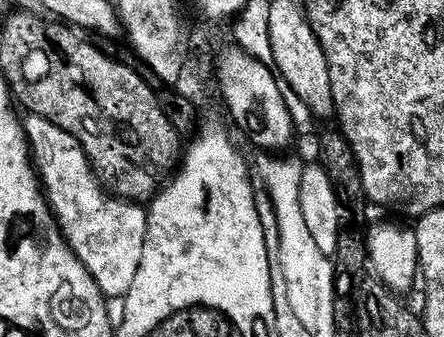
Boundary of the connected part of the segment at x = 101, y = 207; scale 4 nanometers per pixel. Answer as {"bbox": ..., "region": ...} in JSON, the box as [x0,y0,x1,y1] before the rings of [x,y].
{"bbox":[22,115,147,297],"region":[[[25,115],[22,123],[42,191],[68,249],[86,266],[105,297],[124,297],[138,274],[147,211],[139,203],[106,191],[74,134],[41,116]]]}

